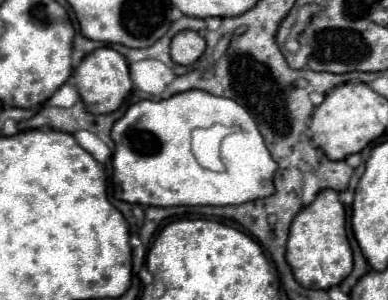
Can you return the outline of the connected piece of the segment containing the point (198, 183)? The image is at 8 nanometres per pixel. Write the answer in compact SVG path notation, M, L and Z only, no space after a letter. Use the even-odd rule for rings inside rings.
M187 90L167 100L139 100L125 112L123 118L115 122L111 128L111 138L115 142L113 196L117 200L143 206L231 206L265 198L275 192L273 174L277 170L277 162L271 158L251 114L231 98L213 96L205 90ZM213 124L235 124L239 128L239 132L233 132L223 140L223 172L201 168L191 152L191 132Z

